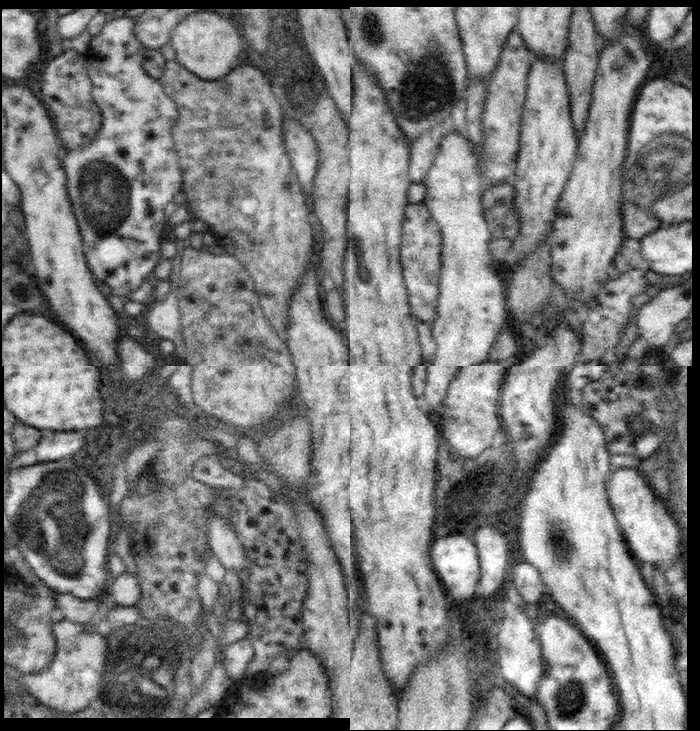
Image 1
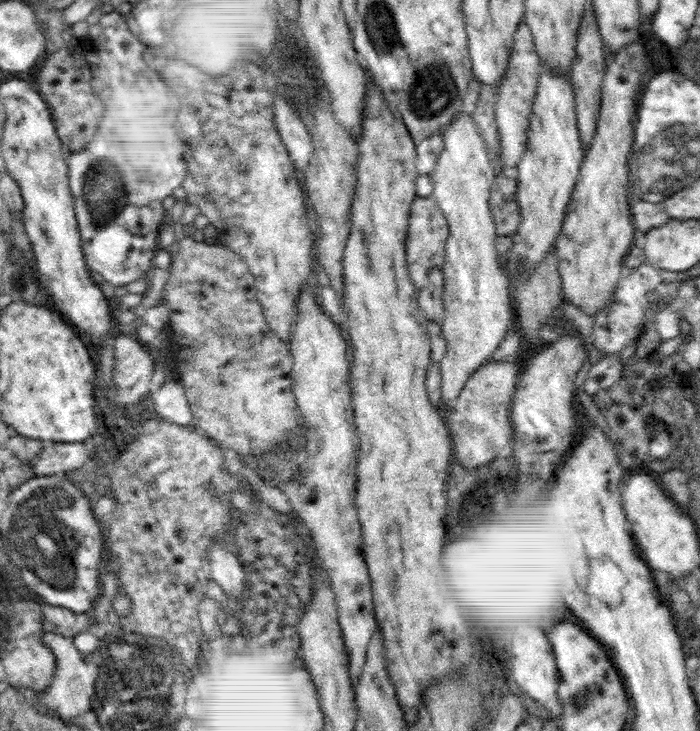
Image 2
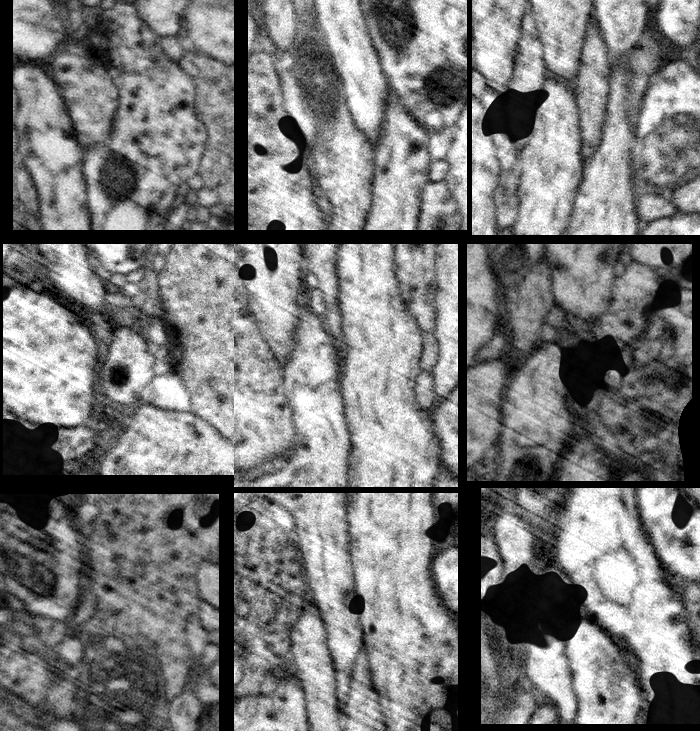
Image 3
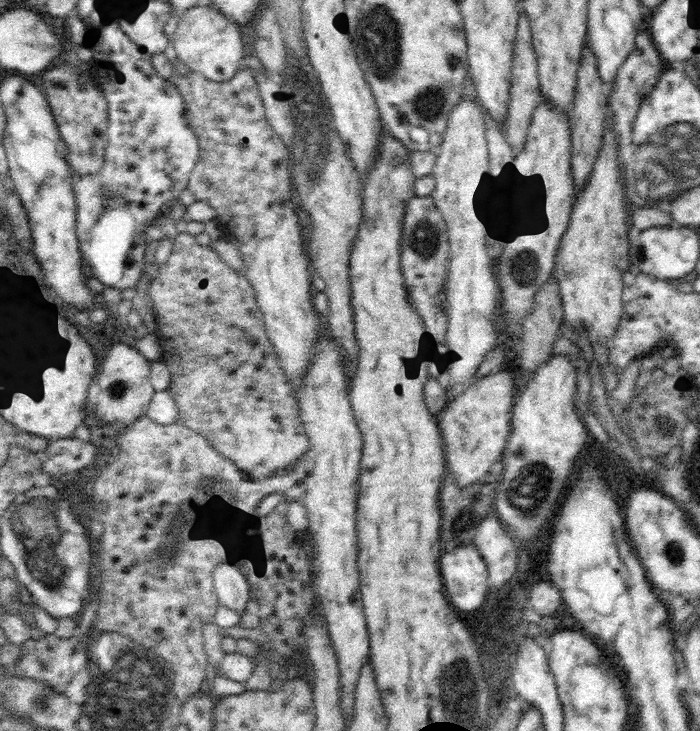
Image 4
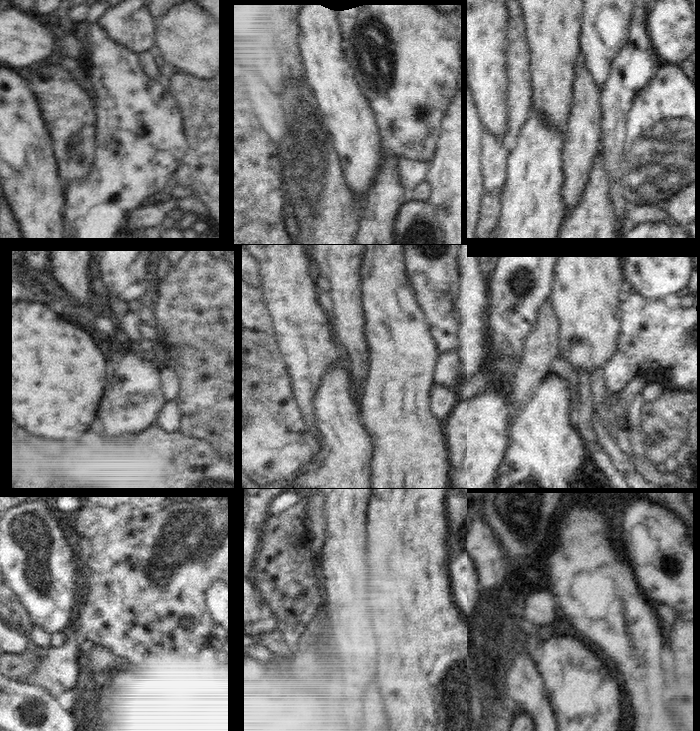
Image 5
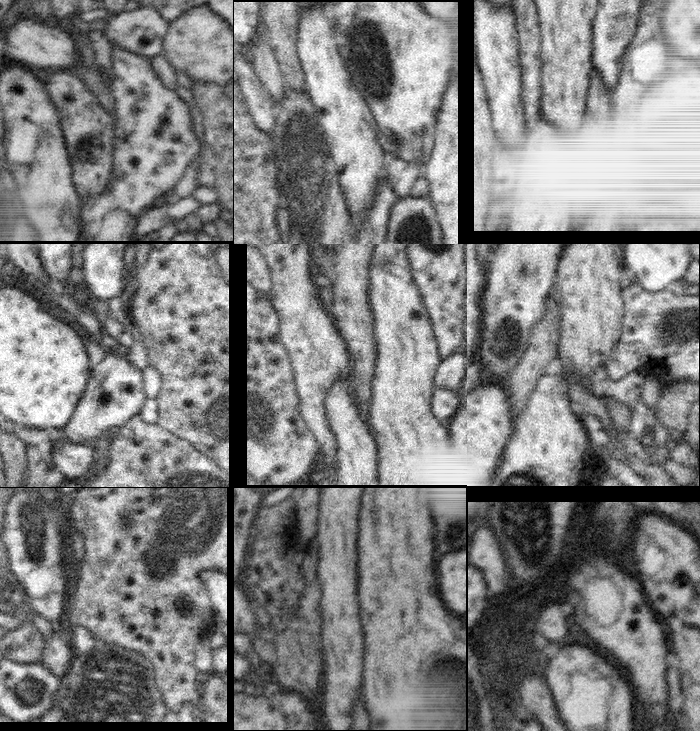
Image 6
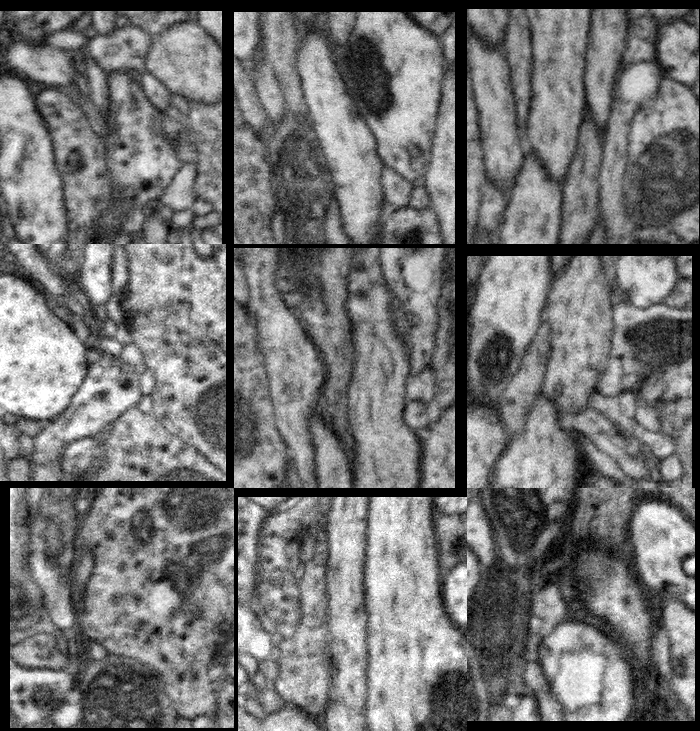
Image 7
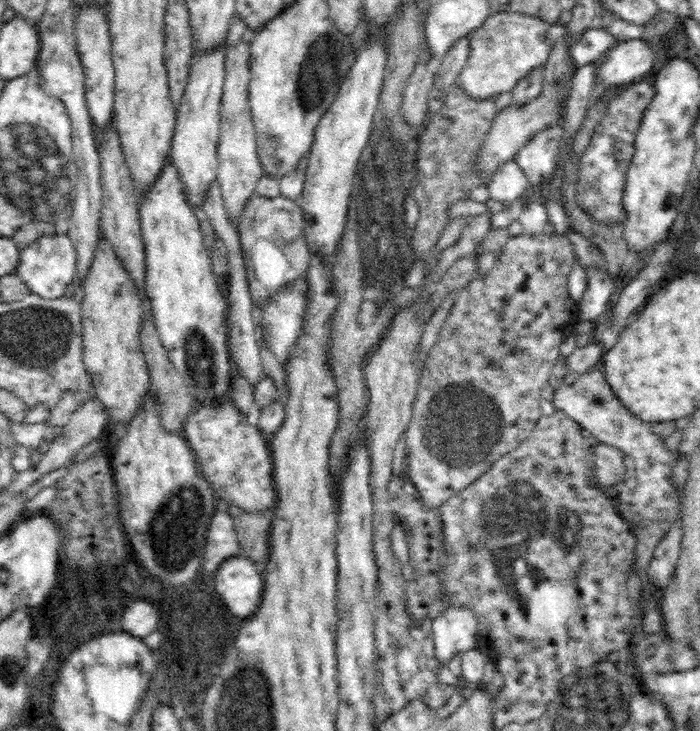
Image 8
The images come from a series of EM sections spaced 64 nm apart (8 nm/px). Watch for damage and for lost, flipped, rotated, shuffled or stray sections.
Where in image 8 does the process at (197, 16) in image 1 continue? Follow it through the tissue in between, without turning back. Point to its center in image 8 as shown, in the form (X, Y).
(508, 45)

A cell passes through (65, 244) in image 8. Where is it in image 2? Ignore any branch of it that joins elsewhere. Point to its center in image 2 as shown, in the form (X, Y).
(677, 247)

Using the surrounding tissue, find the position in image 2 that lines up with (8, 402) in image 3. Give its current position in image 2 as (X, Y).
(6, 415)

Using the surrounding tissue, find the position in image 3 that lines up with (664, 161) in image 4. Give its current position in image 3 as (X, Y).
(669, 152)

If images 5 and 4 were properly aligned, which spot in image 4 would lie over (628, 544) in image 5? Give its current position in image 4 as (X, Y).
(636, 539)

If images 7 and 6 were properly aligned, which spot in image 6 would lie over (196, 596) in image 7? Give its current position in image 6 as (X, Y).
(179, 590)

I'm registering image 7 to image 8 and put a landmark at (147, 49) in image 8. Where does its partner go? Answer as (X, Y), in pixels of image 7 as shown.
(550, 57)

